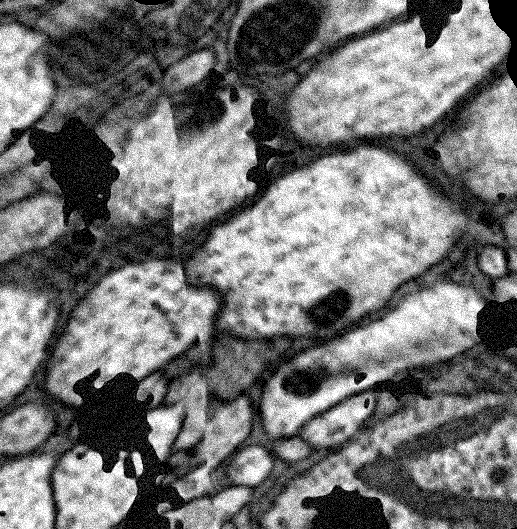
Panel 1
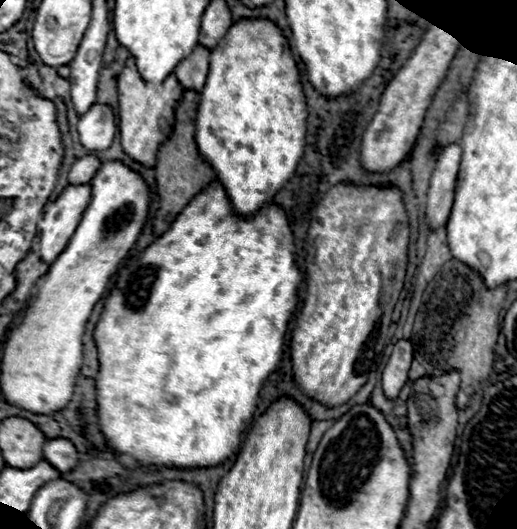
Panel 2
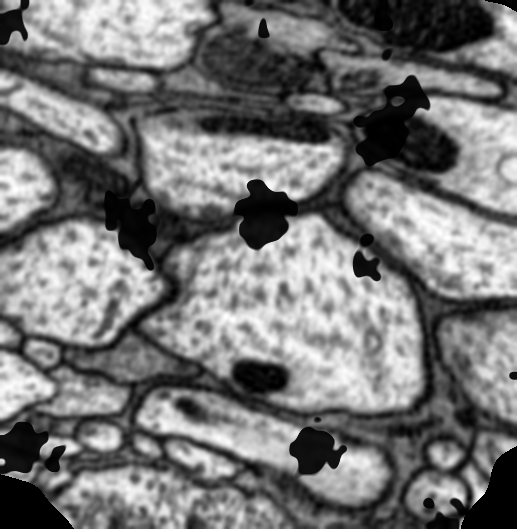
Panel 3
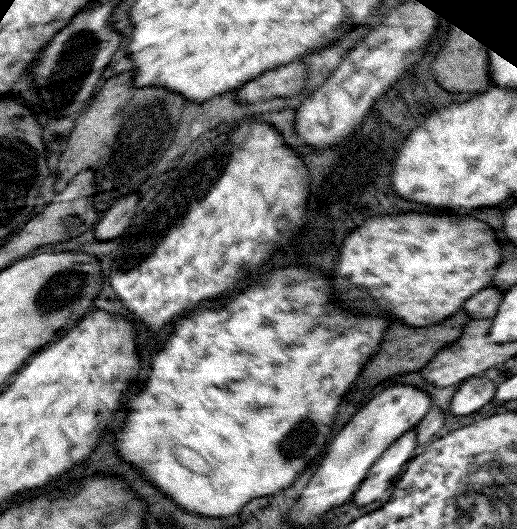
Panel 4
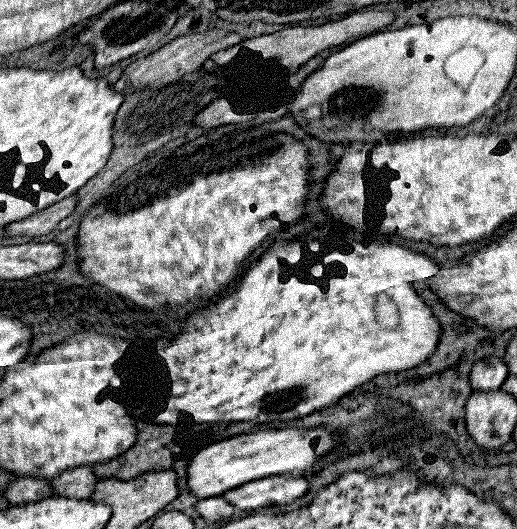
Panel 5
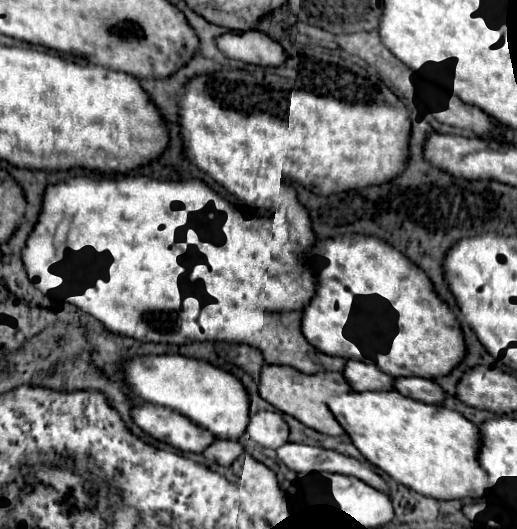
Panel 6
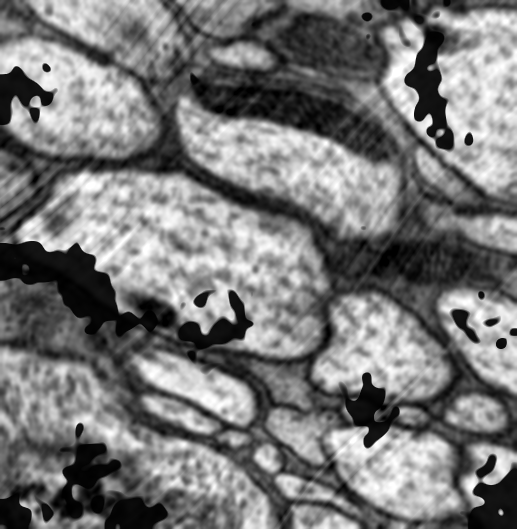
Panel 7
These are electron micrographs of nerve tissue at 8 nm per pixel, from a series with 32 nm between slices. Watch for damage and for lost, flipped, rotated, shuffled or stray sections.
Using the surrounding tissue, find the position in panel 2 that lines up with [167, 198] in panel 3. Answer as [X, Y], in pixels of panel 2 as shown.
[328, 199]

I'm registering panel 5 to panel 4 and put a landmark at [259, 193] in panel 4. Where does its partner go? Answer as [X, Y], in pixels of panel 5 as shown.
[137, 251]

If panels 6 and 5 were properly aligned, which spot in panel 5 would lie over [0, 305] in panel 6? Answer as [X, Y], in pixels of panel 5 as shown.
[463, 378]

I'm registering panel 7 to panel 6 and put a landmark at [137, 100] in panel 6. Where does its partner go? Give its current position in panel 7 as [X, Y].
[139, 97]

